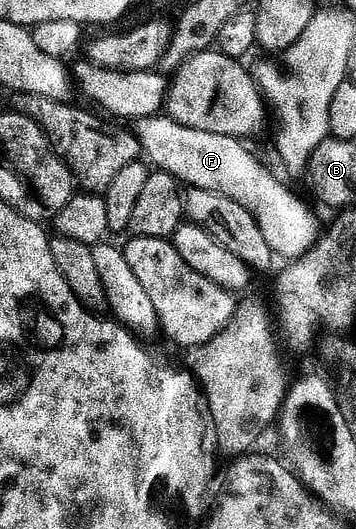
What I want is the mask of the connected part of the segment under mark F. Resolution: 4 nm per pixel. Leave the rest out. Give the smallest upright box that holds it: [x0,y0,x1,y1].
[133,114,321,260]

